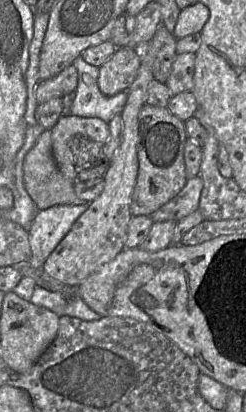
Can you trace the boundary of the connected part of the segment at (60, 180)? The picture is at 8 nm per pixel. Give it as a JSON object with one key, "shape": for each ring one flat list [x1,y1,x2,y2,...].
{"shape":[[49,130,40,133,34,146,22,162,25,190,38,210,55,205,84,205,86,201,75,194,74,183,58,169,52,155]]}

